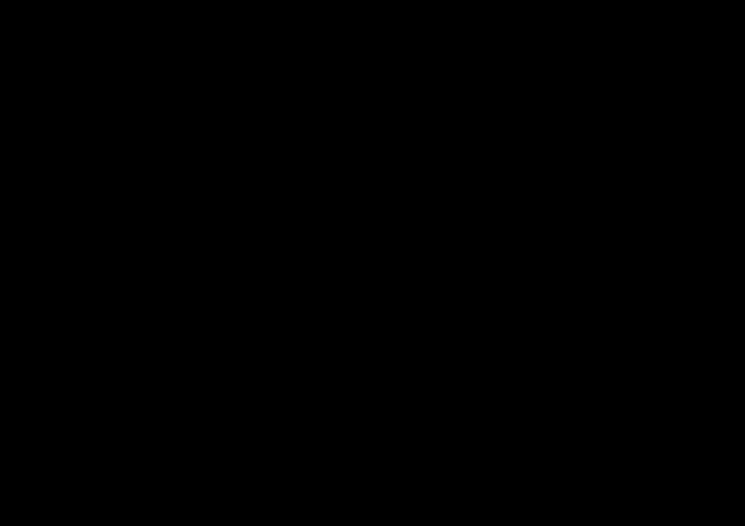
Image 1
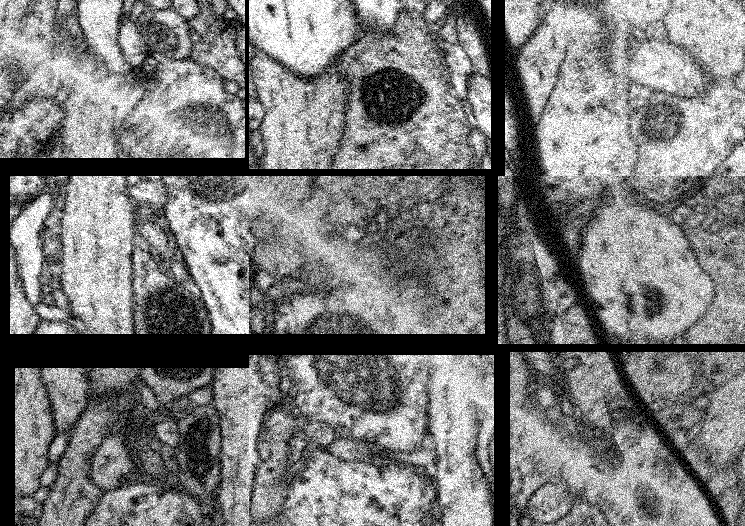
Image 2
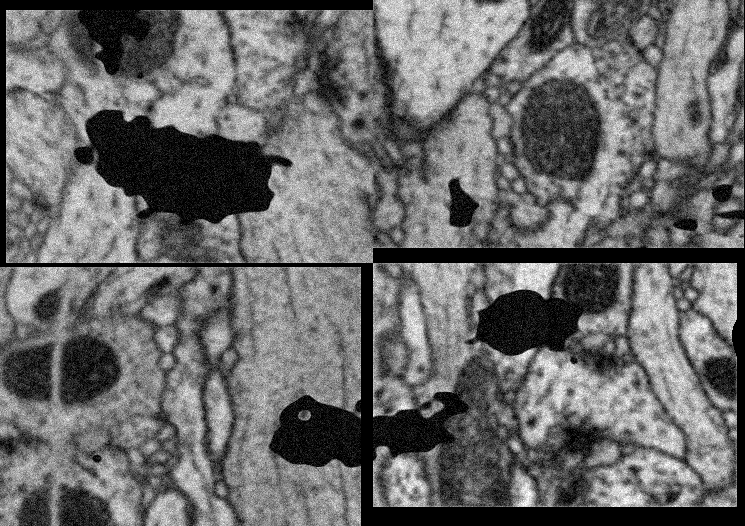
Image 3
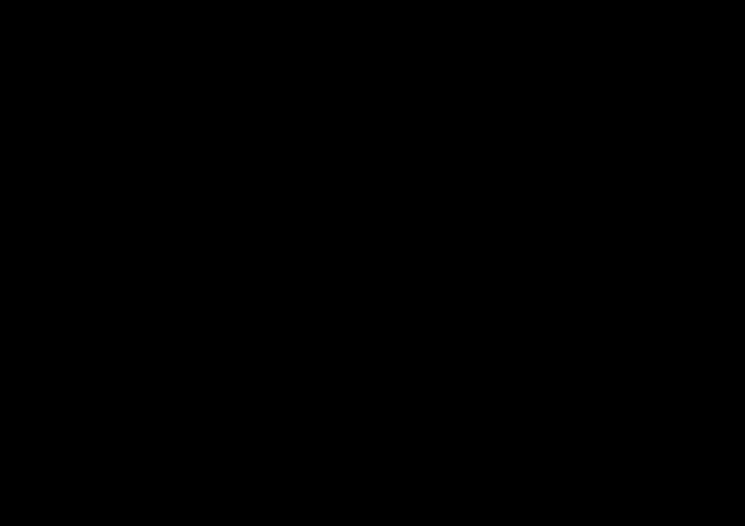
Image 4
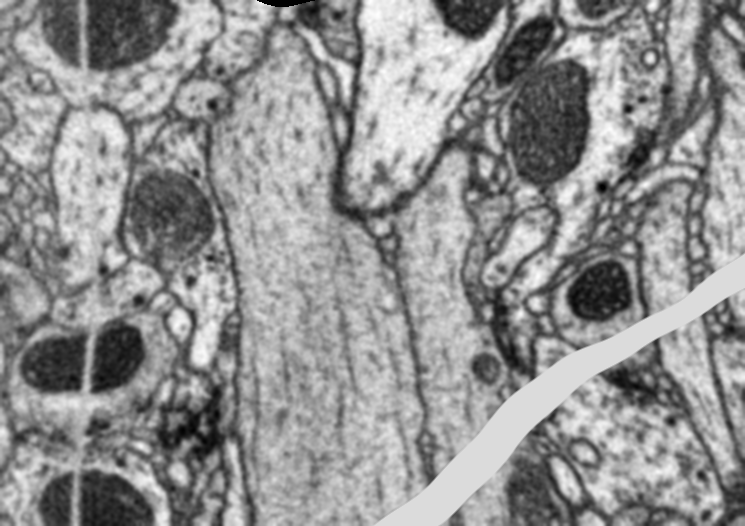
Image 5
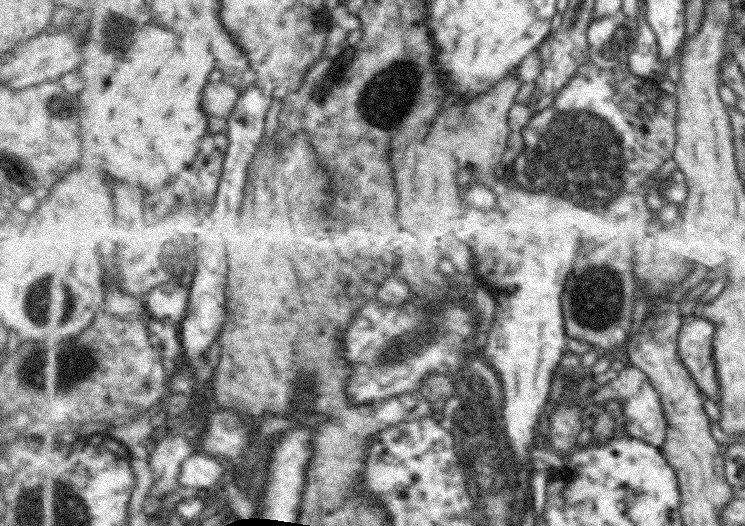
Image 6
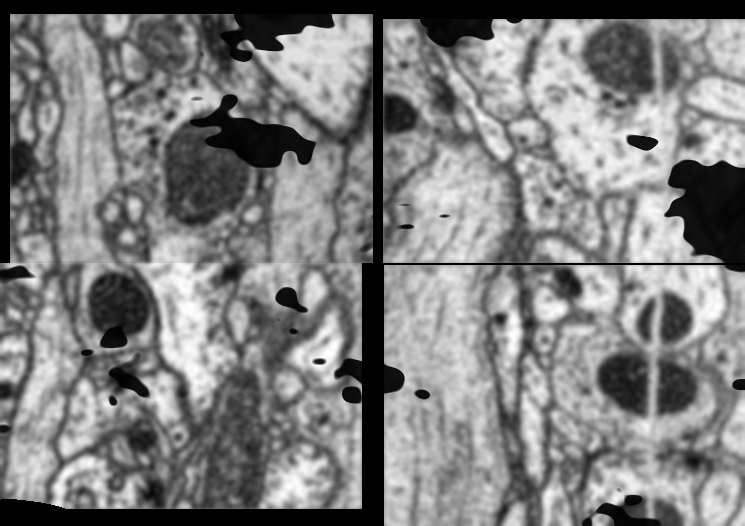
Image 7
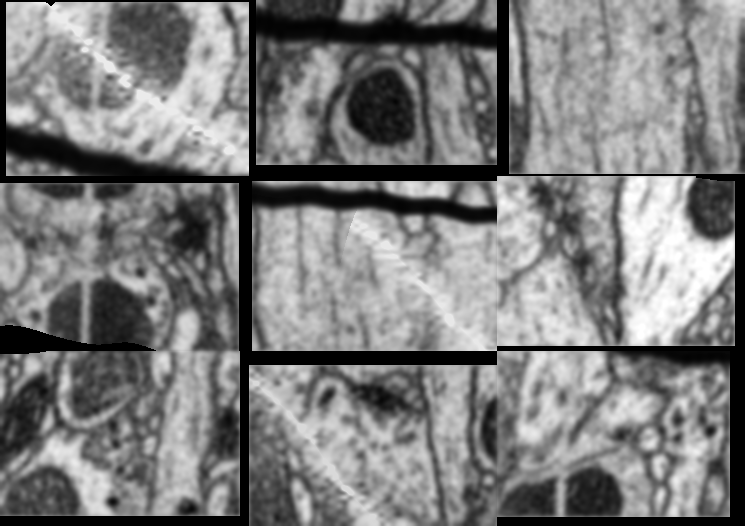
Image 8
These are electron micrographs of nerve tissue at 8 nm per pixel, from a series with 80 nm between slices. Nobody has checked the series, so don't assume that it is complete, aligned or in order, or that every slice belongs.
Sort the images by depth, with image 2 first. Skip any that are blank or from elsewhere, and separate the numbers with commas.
2, 6, 7, 3, 8, 5

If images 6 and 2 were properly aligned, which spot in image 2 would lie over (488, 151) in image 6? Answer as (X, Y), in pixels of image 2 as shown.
(274, 146)

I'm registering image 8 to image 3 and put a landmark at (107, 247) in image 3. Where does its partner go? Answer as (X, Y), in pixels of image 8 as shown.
(586, 356)

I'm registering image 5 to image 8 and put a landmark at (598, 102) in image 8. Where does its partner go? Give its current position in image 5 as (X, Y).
(326, 444)

